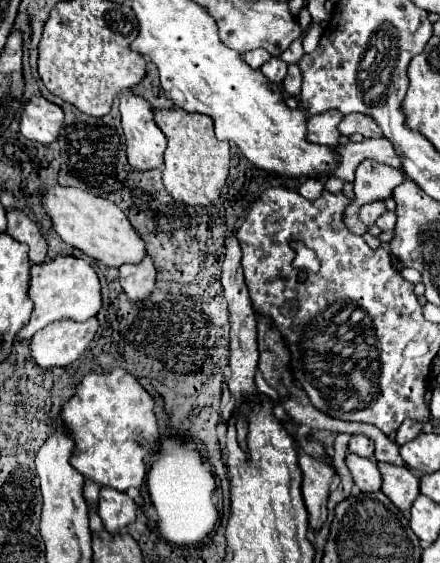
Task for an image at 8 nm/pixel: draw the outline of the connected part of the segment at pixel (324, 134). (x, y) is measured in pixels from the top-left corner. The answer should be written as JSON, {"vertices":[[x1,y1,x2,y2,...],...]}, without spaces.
{"vertices":[[329,110,325,114,309,116,307,118,307,138,313,144,325,144,325,146,335,146,339,142,339,122,343,114,337,110]]}

